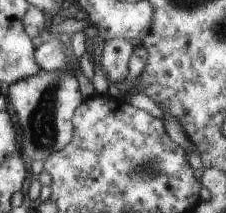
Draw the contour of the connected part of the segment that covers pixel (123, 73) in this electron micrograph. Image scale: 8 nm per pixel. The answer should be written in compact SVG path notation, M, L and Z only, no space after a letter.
M113 37L105 41L102 65L112 83L122 83L129 75L129 58L134 47L127 38Z

